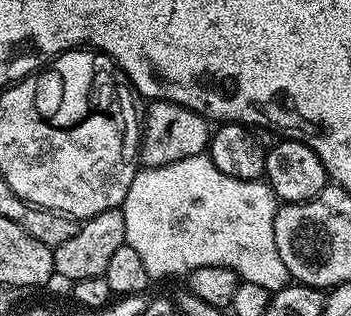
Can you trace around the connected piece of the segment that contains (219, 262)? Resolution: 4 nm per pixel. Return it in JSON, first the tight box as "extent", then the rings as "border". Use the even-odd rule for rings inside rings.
{"extent":[120,152,291,292],"border":[[[203,152],[188,156],[188,160],[176,160],[176,164],[139,169],[120,209],[124,216],[126,245],[136,248],[151,279],[170,278],[173,274],[186,276],[201,266],[223,266],[239,274],[241,281],[260,284],[260,288],[273,292],[282,290],[291,281],[284,260],[280,260],[280,252],[276,252],[274,217],[279,205],[269,182],[245,182],[224,176],[224,172],[212,164],[209,153]]]}

